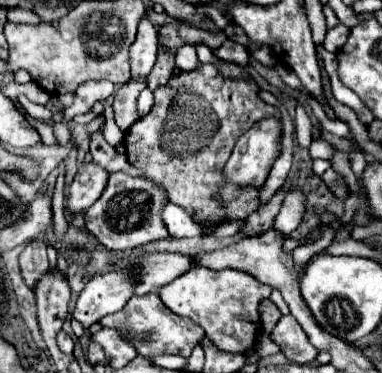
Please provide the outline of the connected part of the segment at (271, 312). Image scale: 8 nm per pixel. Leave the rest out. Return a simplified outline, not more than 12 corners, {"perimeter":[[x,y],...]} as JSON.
{"perimeter":[[271,299],[261,303],[261,325],[271,331],[281,317]]}

